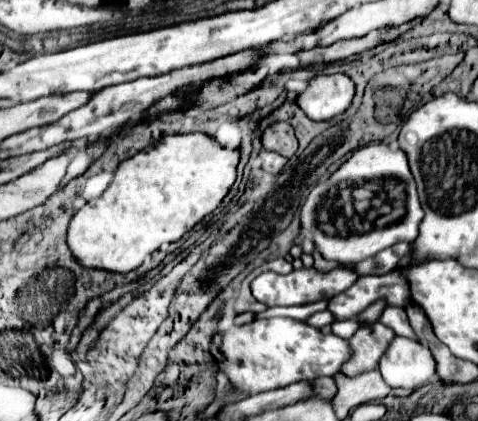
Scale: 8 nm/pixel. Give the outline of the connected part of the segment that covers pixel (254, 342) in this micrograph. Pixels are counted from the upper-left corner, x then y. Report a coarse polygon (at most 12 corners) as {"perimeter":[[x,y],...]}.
{"perimeter":[[275,317],[221,335],[247,395],[337,373],[347,339]]}

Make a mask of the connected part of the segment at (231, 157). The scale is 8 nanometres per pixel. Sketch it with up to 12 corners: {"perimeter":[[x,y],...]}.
{"perimeter":[[167,135],[69,223],[87,267],[127,273],[213,213],[239,149]]}

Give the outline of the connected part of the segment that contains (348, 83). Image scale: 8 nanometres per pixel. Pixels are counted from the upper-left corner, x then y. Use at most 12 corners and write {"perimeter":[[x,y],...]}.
{"perimeter":[[345,73],[315,75],[297,105],[313,121],[351,107]]}

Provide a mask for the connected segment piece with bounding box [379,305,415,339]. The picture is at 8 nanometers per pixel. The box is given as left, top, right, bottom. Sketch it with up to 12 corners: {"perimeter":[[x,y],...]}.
{"perimeter":[[387,305],[379,323],[397,335],[415,337],[407,313],[401,307]]}

